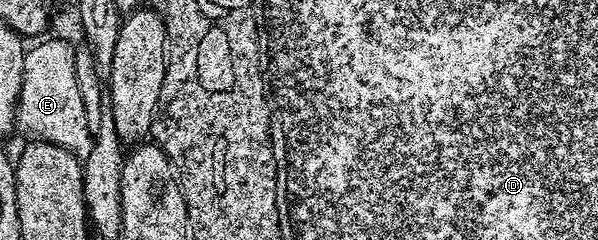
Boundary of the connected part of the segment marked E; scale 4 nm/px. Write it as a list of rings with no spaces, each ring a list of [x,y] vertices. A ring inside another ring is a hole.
[[[44,40],[25,53],[17,128],[30,132],[30,137],[63,146],[83,162],[91,154],[94,135],[87,128],[87,113],[76,81],[75,48],[65,40]]]

